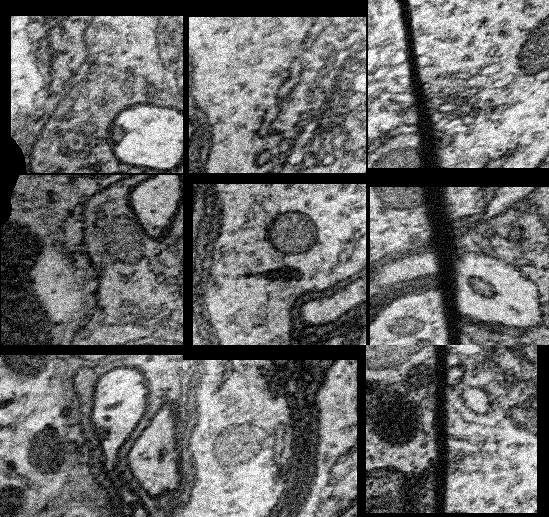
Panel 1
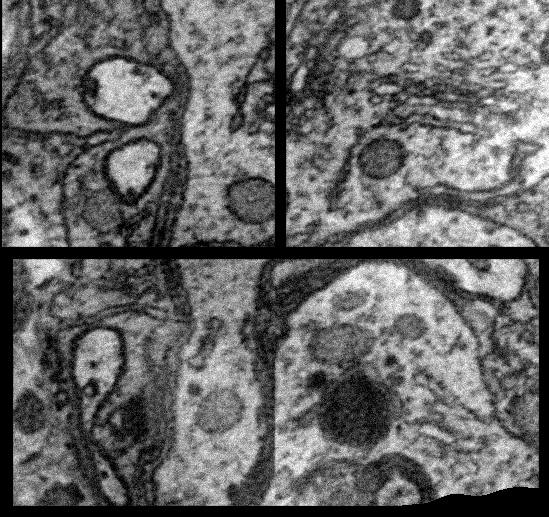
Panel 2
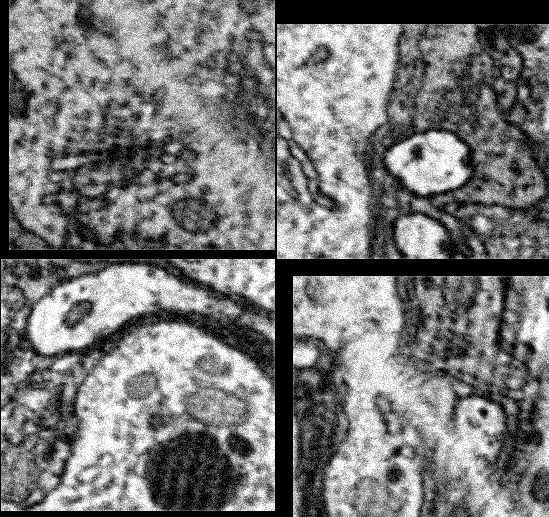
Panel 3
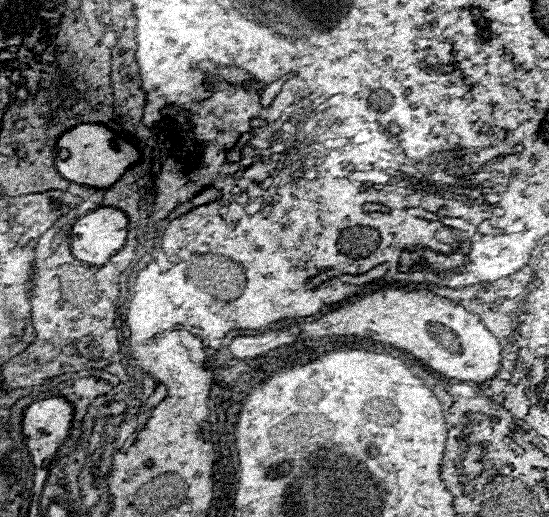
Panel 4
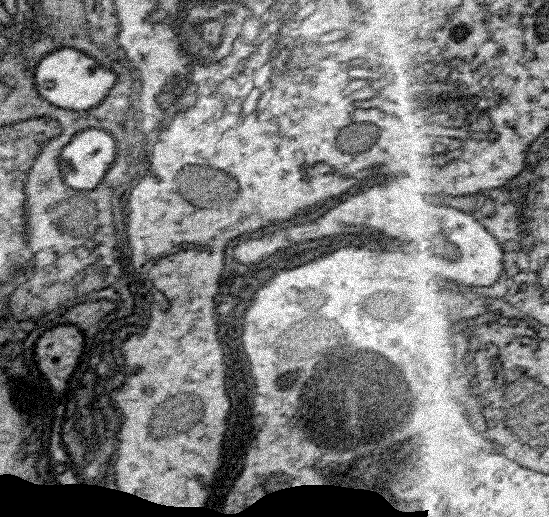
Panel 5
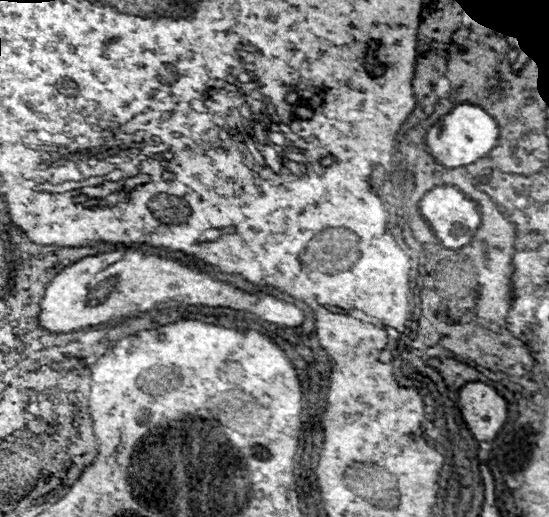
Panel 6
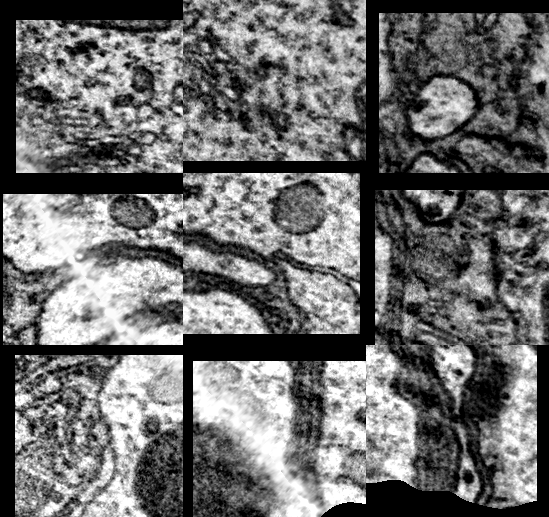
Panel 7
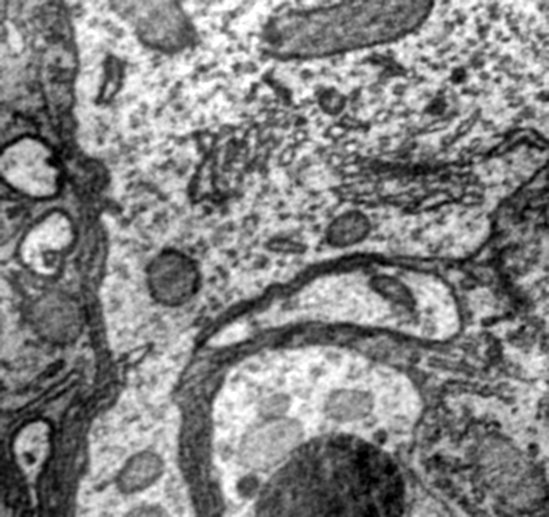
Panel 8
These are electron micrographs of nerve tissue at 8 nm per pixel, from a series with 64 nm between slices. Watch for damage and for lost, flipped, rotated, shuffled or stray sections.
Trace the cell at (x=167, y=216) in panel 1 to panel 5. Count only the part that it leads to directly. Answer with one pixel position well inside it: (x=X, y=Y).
(x=83, y=162)

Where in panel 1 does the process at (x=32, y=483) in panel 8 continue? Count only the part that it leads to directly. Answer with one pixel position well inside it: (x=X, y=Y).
(x=120, y=398)

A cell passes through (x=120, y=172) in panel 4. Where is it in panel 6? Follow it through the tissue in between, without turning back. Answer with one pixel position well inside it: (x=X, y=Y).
(x=467, y=134)

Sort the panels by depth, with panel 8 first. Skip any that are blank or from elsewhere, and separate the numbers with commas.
8, 7, 6, 5, 4, 3, 2, 1

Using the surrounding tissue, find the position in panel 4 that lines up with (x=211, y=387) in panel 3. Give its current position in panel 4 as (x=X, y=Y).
(x=319, y=412)

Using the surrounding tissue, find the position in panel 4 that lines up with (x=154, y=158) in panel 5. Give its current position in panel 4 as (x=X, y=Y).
(x=158, y=238)

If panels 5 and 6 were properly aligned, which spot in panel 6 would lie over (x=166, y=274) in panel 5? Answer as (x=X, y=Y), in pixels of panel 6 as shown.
(x=368, y=339)

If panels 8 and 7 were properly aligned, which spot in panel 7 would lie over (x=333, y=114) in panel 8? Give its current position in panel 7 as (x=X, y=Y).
(x=145, y=94)

